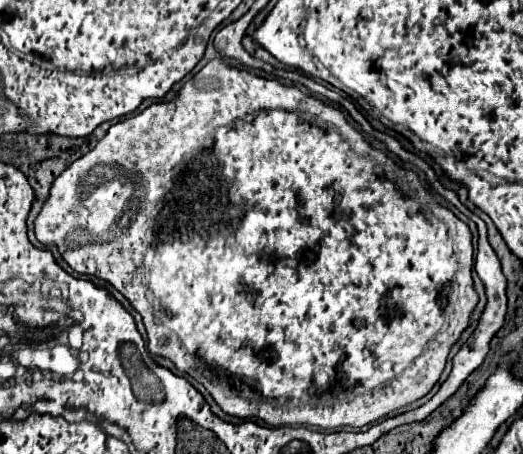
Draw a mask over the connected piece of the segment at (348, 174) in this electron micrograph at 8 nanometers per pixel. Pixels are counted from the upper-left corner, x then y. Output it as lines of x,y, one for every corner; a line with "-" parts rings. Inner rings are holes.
220,59
206,63
194,73
170,101
152,103
142,113
114,123
90,153
64,169
34,221
34,231
38,241
46,245
54,243
72,269
106,279
130,301
144,319
152,355
170,357
180,371
200,381
228,415
256,417
272,427
364,427
420,399
438,381
450,347
468,325
470,311
478,301
472,287
472,233
450,209
432,199
414,171
400,169
384,153
372,149
364,137
346,123
338,109
304,95
296,87
282,85
276,79
264,79
246,69
228,67

